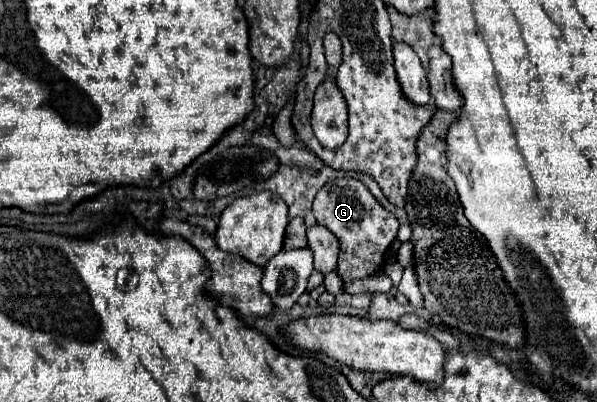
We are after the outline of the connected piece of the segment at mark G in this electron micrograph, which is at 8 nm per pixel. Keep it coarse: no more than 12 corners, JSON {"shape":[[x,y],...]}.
{"shape":[[362,181],[314,199],[340,243],[342,281],[382,269],[400,223]]}

